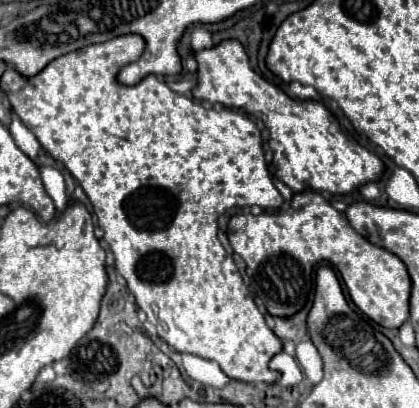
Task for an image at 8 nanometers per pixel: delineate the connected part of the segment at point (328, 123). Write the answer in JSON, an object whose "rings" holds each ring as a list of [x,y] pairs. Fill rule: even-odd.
{"rings":[[[226,39],[210,49],[194,51],[194,59],[198,63],[198,85],[192,89],[192,95],[200,101],[244,109],[248,115],[260,119],[268,129],[268,145],[274,153],[272,167],[276,177],[296,193],[302,189],[314,189],[346,195],[380,177],[384,163],[355,140],[348,139],[340,131],[338,119],[322,103],[310,99],[292,101],[282,89],[254,73],[240,41]]]}

